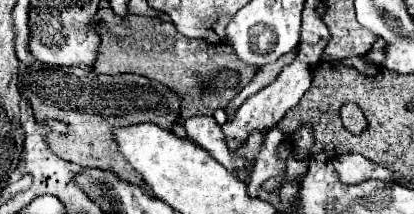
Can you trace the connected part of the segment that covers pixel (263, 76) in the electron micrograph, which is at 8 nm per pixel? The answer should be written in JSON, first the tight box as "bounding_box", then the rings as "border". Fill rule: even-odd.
{"bounding_box":[226,49,296,121],"border":[[[294,49],[294,51],[290,51],[290,53],[286,53],[286,55],[282,55],[282,57],[280,57],[278,61],[274,61],[272,65],[266,65],[266,67],[258,69],[258,73],[254,75],[252,83],[248,83],[248,87],[244,87],[244,89],[236,95],[236,99],[232,99],[232,103],[228,103],[228,107],[226,107],[228,121],[230,121],[230,117],[232,117],[232,115],[236,115],[236,111],[240,109],[240,105],[242,105],[250,95],[258,93],[258,91],[260,91],[262,87],[266,87],[272,79],[276,79],[276,75],[282,71],[282,67],[284,67],[284,65],[288,65],[288,63],[292,63],[294,55],[296,55],[296,49]]]}

